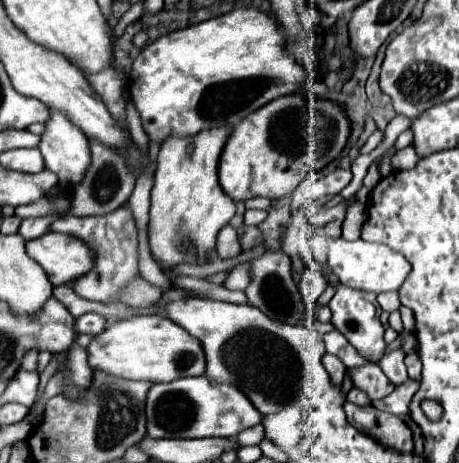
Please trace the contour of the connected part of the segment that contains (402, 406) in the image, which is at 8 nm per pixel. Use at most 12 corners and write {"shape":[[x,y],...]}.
{"shape":[[417,379],[403,385],[373,407],[393,415],[407,415],[409,401],[419,389]]}

